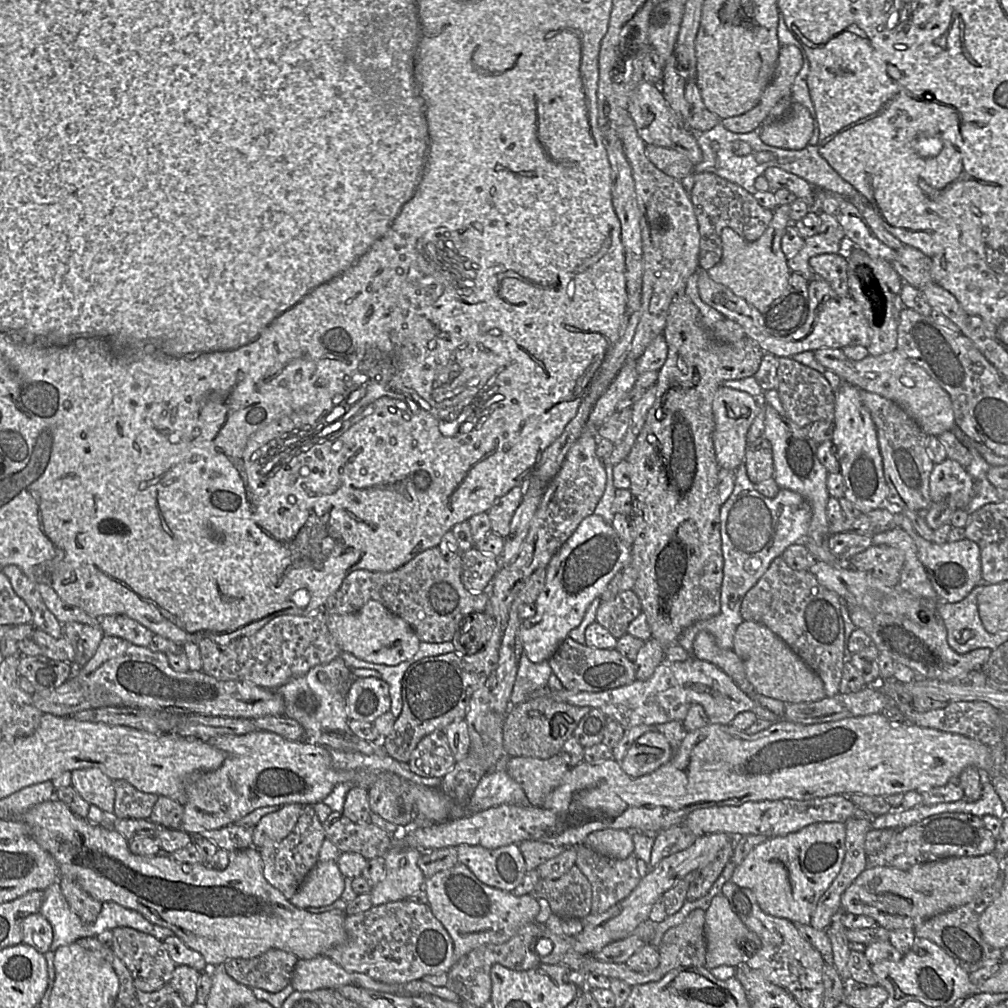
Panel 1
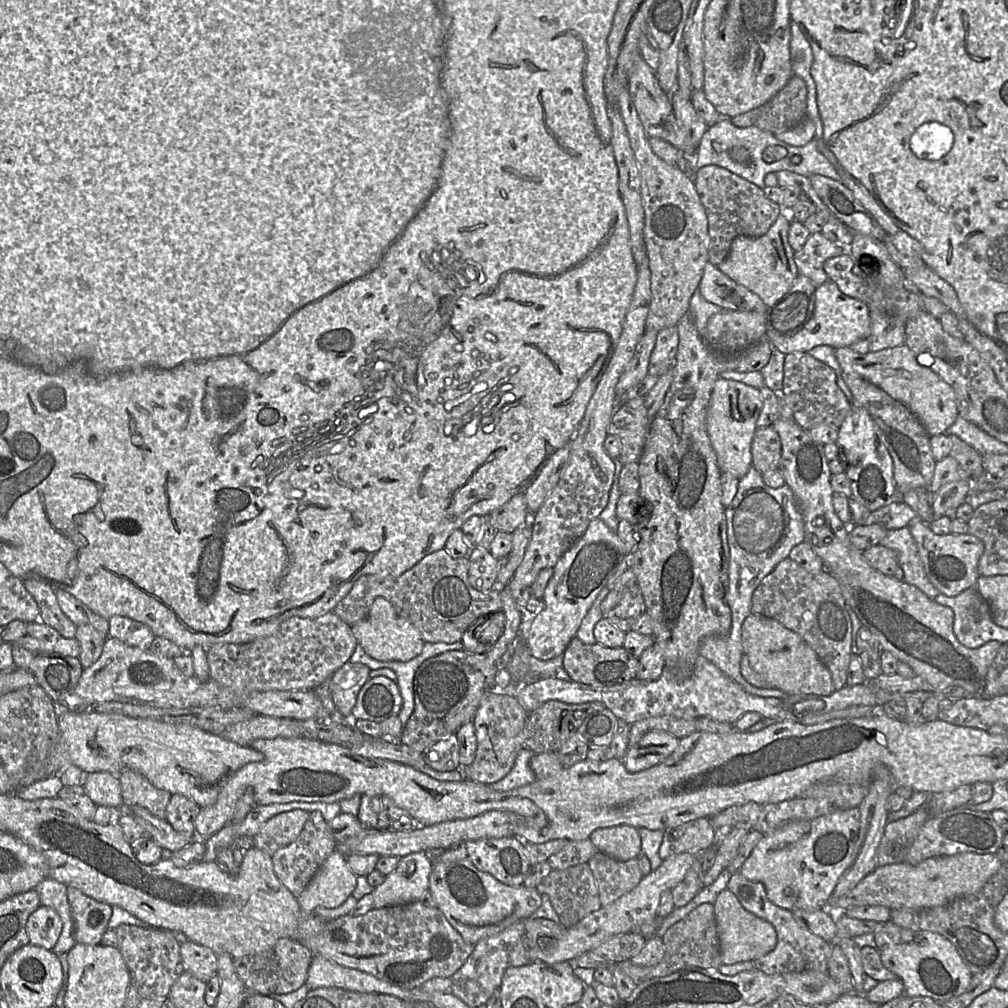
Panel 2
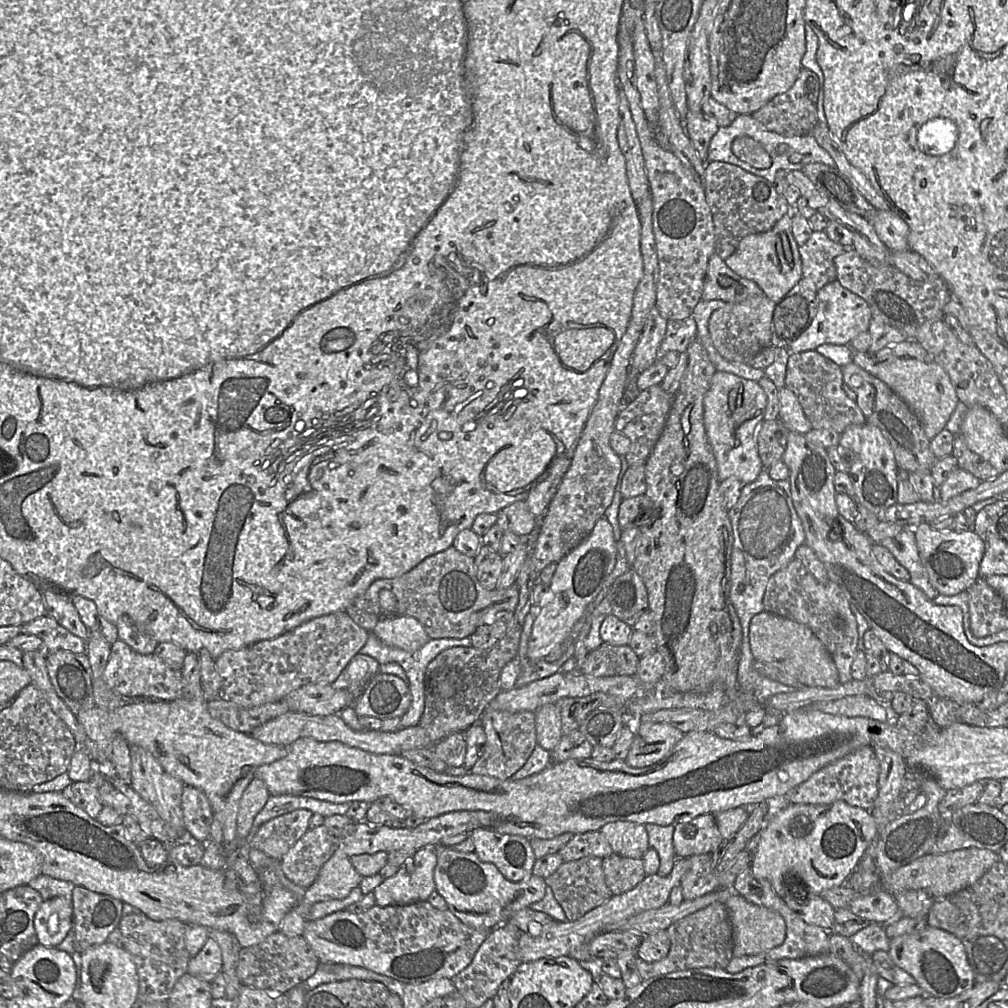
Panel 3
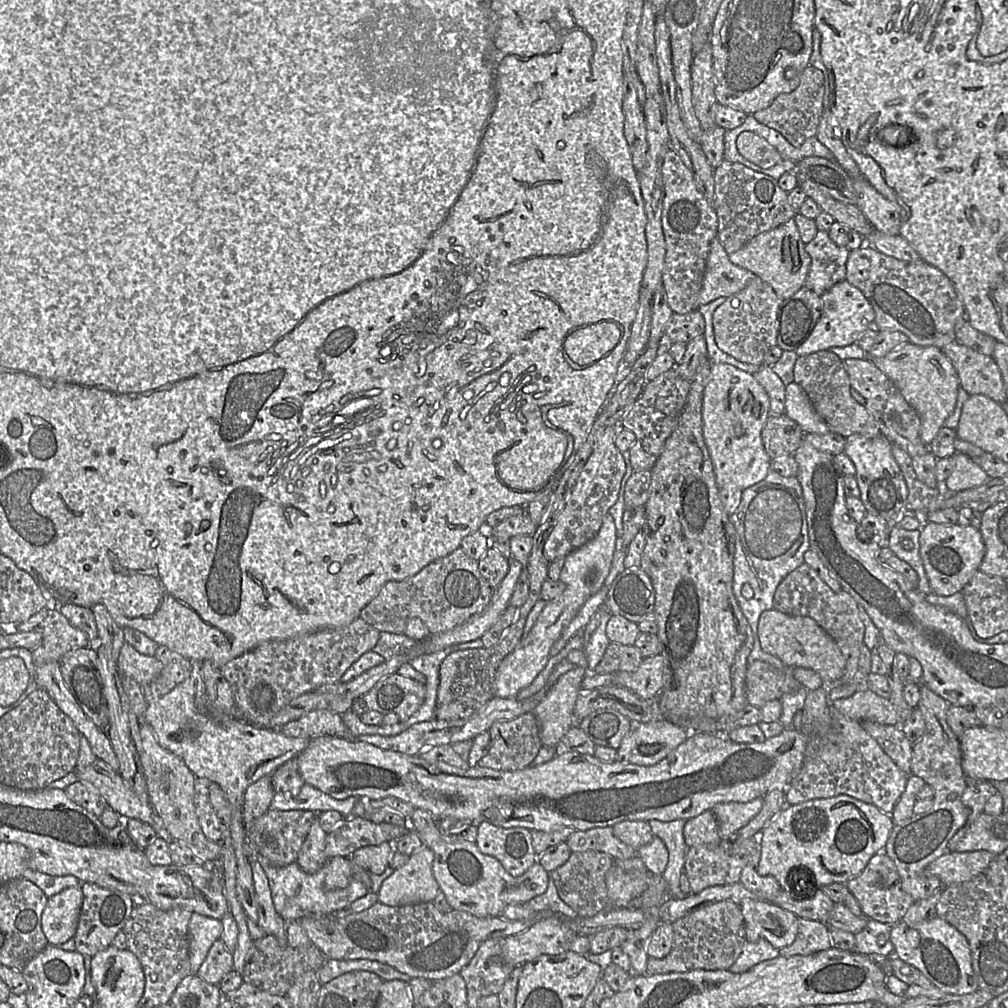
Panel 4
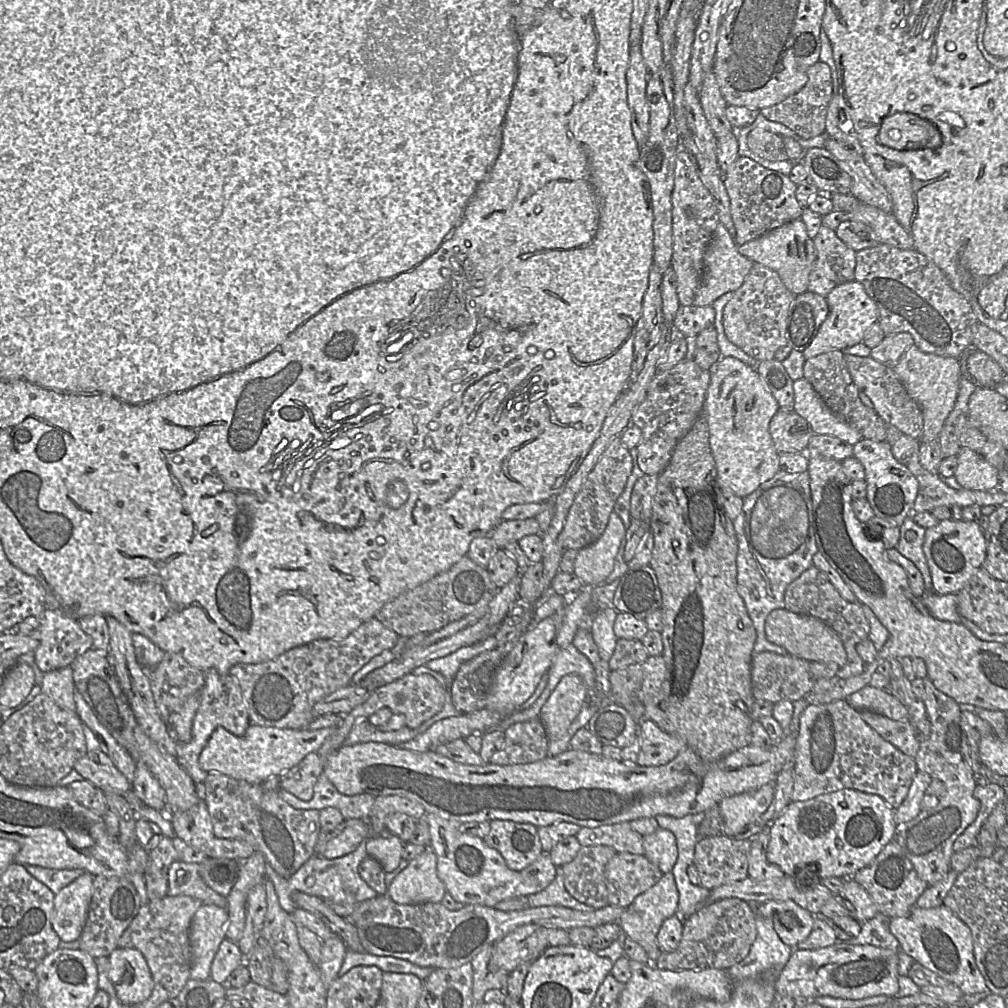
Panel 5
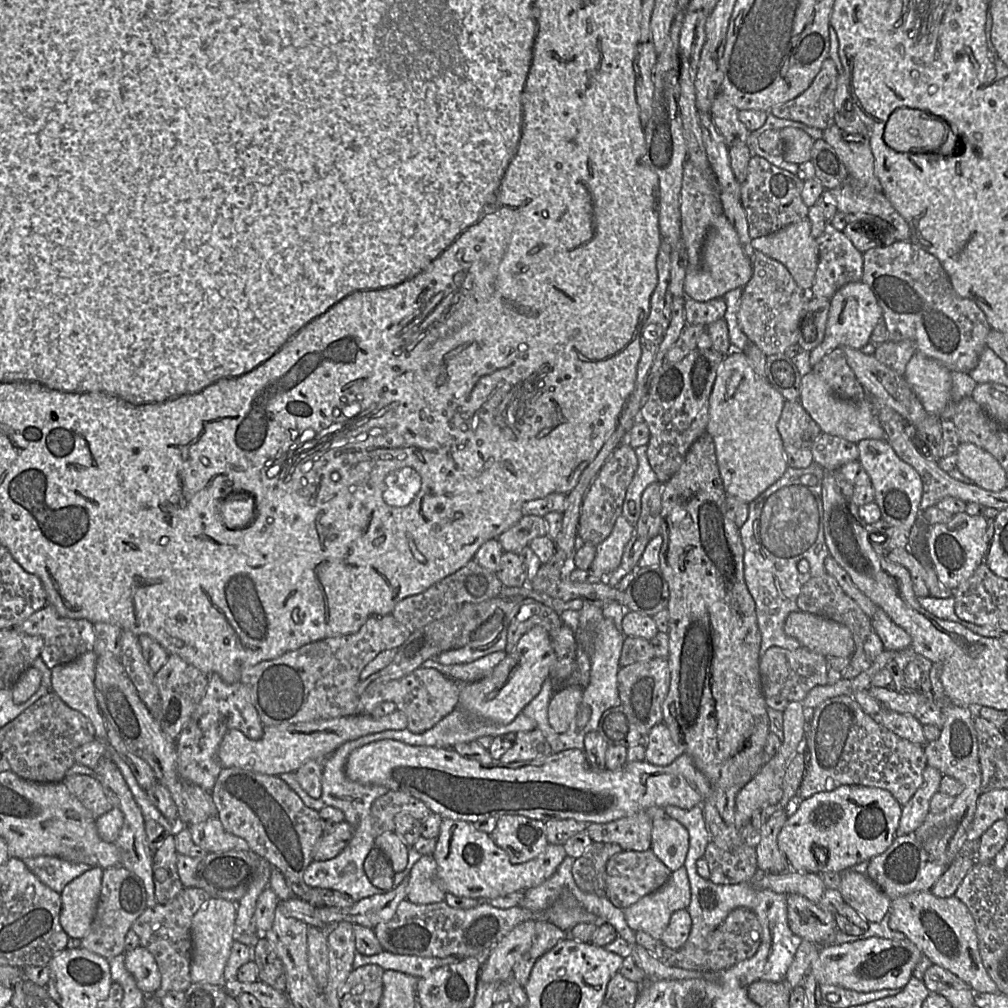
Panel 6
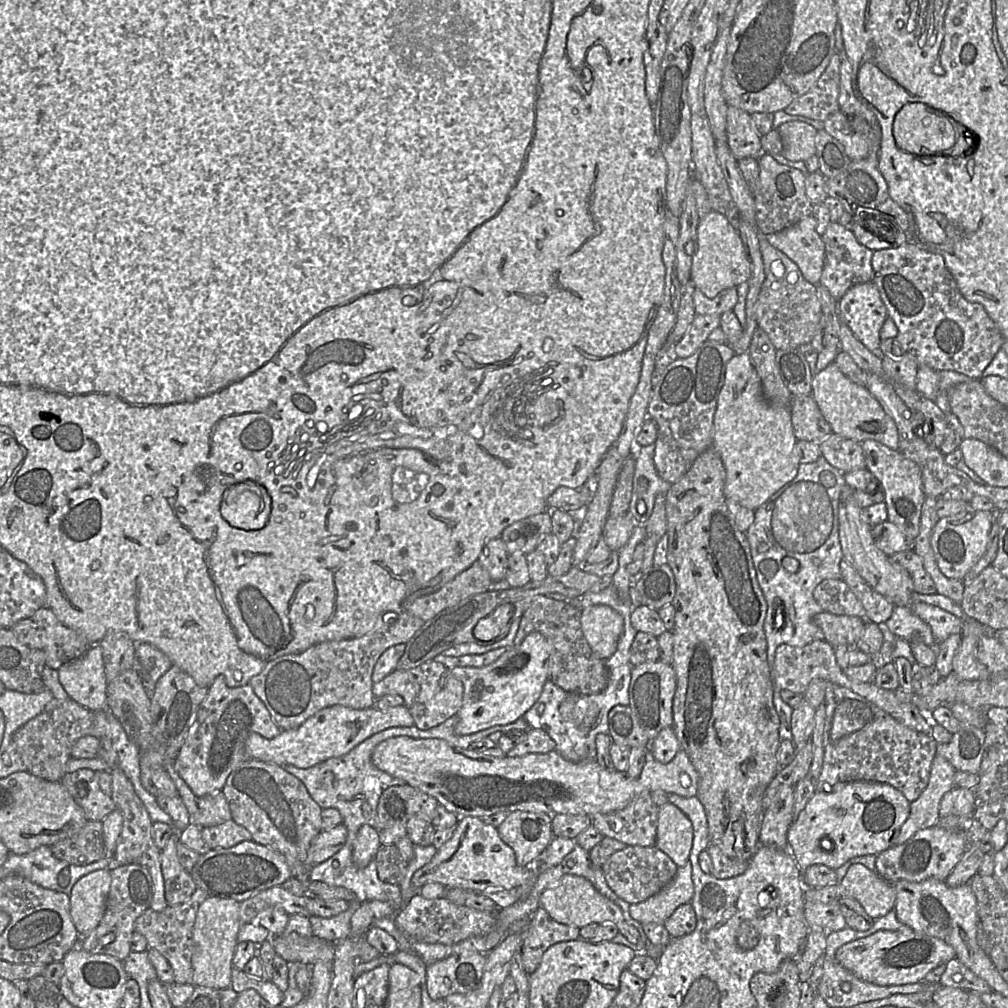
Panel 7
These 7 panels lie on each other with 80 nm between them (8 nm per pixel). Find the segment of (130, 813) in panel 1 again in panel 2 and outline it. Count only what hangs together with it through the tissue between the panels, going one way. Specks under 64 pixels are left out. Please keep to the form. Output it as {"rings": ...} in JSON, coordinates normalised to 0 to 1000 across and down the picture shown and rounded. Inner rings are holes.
{"rings":[[[131,764],[119,767],[121,801],[140,800],[151,809],[164,813],[166,799],[172,790],[152,780],[142,769]]]}

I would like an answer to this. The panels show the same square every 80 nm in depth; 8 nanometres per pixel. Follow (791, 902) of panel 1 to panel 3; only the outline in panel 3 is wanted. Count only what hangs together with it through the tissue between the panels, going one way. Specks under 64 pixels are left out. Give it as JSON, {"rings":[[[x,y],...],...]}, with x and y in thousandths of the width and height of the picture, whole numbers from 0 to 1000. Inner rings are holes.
{"rings":[[[829,795],[819,799],[778,799],[767,804],[752,827],[753,835],[744,856],[746,868],[750,872],[761,873],[775,892],[780,886],[785,888],[785,877],[792,882],[790,889],[796,887],[797,893],[799,887],[801,890],[813,888],[816,883],[835,878],[851,859],[864,834],[871,828],[871,820],[862,804]]]}

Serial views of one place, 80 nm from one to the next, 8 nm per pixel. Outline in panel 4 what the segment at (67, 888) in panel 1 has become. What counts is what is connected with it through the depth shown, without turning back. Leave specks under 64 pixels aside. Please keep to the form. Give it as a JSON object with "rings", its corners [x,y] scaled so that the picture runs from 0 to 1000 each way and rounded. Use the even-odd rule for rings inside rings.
{"rings":[[[81,876],[82,896],[76,924],[73,929],[74,942],[83,949],[91,949],[111,938],[114,929],[121,924],[134,899],[131,889],[101,881],[93,876]]]}

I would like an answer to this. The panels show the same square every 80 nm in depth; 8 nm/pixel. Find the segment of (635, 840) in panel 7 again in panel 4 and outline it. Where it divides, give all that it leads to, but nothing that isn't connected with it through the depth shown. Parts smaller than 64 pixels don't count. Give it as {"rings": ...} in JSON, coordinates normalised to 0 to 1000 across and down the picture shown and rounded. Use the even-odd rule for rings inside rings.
{"rings":[[[607,819],[570,824],[562,836],[567,846],[591,843],[607,849],[610,853],[633,849],[633,844],[609,829]]]}

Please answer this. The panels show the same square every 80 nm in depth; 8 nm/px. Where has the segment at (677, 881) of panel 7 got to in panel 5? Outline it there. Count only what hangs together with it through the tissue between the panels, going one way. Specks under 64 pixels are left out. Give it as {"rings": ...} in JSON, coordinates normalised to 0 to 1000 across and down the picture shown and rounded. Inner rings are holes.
{"rings":[[[666,865],[660,866],[650,878],[633,888],[616,908],[613,917],[616,920],[617,936],[619,930],[632,935],[639,940],[645,953],[649,954],[656,946],[652,939],[652,926],[662,911],[672,907],[673,897],[674,887],[669,869]]]}

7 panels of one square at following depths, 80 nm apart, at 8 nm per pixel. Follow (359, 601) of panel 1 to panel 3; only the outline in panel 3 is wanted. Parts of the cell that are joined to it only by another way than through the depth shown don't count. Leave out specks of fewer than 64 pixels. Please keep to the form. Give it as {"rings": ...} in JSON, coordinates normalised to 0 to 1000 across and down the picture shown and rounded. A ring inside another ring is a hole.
{"rings":[[[450,543],[424,553],[409,565],[390,574],[372,575],[365,584],[354,592],[342,605],[344,610],[358,623],[368,627],[380,612],[376,592],[378,587],[386,586],[392,593],[392,609],[410,612],[417,617],[427,634],[466,632],[480,615],[488,615],[494,607],[510,606],[515,596],[515,585],[512,581],[502,584],[483,585],[478,582],[472,572],[470,555],[456,549]]]}

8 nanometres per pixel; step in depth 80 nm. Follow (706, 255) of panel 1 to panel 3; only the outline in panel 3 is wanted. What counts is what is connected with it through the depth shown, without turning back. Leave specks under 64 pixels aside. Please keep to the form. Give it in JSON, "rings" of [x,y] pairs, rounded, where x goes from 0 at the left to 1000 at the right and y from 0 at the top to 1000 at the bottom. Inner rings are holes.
{"rings":[[[701,162],[696,182],[707,216],[708,251],[717,258],[730,249],[736,236],[763,229],[786,210],[778,193],[771,191],[767,182],[723,162]]]}

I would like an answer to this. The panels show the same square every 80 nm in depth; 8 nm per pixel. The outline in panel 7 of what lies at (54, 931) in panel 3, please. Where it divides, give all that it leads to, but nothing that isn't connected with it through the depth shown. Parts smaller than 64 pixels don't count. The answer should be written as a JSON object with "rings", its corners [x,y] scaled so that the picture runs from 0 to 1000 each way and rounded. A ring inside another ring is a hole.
{"rings":[[[102,862],[82,869],[71,880],[69,908],[80,932],[85,931],[102,911],[109,878],[109,863]]]}

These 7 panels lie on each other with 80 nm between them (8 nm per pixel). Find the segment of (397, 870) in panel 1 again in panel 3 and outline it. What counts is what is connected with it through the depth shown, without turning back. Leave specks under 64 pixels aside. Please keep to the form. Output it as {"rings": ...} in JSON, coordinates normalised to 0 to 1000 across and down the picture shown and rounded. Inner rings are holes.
{"rings":[[[420,840],[411,844],[391,868],[372,881],[370,887],[373,899],[400,899],[424,894],[432,885],[432,858],[431,840]]]}

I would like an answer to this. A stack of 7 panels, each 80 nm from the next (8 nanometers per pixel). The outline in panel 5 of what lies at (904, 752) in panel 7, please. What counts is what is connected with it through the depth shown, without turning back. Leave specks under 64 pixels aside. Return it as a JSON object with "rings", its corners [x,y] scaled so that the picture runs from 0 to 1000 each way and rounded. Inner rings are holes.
{"rings":[[[839,693],[802,699],[793,710],[787,751],[788,780],[785,795],[795,796],[835,783],[869,788],[887,804],[900,790],[911,766],[903,751],[877,734]]]}

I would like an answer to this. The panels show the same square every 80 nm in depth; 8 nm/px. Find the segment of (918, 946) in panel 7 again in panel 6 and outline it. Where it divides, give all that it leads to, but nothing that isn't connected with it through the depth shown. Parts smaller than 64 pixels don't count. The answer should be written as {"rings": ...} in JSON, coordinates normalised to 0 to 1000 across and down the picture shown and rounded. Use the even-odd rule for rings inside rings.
{"rings":[[[863,930],[844,936],[814,938],[802,965],[808,968],[812,977],[822,976],[850,984],[895,982],[916,949],[911,939],[900,931],[885,933]]]}

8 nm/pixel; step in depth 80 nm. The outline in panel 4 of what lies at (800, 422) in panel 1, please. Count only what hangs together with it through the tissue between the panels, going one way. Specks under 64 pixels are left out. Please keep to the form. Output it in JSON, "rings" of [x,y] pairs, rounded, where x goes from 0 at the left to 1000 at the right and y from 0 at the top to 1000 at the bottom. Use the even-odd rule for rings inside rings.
{"rings":[[[815,347],[799,353],[792,353],[788,362],[788,379],[803,394],[812,412],[819,419],[823,428],[837,435],[852,431],[859,434],[874,431],[867,414],[844,392],[844,380],[837,365],[837,359],[826,349]]]}

